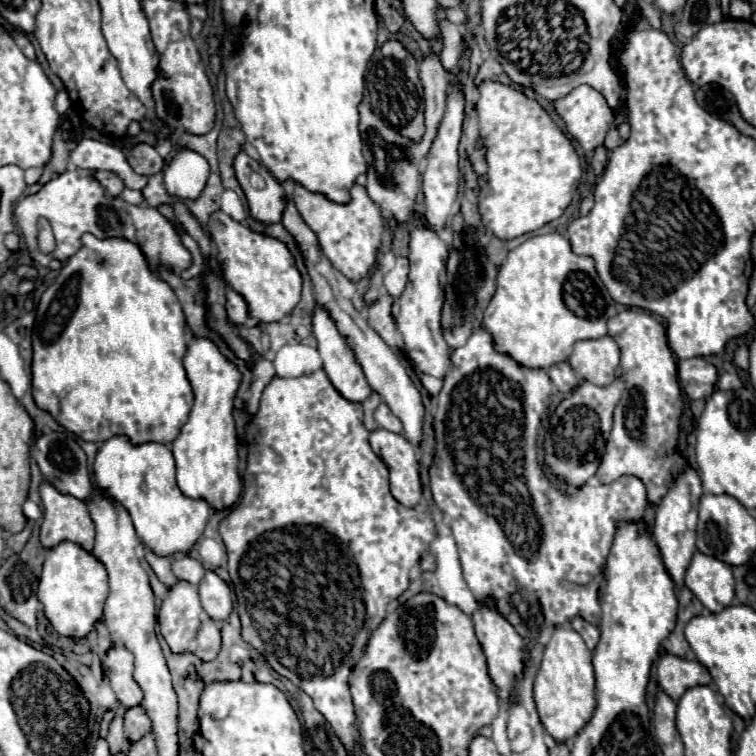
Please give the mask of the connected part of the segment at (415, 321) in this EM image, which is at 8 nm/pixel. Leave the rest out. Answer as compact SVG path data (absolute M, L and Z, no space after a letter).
M423 217L417 219L415 229L411 231L409 263L409 283L403 295L399 297L401 313L397 319L397 329L405 339L405 355L413 361L413 365L427 375L443 379L451 367L452 352L441 330L441 310L447 279L447 245L439 239L437 233L431 233L431 229L423 225Z

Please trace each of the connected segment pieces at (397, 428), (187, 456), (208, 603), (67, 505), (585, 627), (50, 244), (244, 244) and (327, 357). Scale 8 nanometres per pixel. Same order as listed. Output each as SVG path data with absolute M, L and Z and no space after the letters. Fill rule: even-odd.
M385 403L379 405L379 409L375 411L375 421L379 423L379 427L391 431L391 433L397 433L397 435L403 435L403 425L401 421L391 413L391 409L387 409Z
M199 337L191 339L183 365L195 403L189 421L171 443L177 467L177 487L185 497L205 499L215 511L231 509L241 495L241 477L237 471L237 431L233 425L233 399L241 383L241 373L233 363L225 361L209 339Z
M207 571L205 577L203 577L203 581L199 583L199 599L201 599L203 609L207 611L207 615L213 621L227 619L229 613L231 613L231 609L233 609L231 589L213 571Z
M41 485L41 499L45 507L41 523L41 545L51 549L63 541L71 541L81 549L93 553L95 525L83 501L59 493L53 485Z
M575 617L575 619L571 619L571 623L569 623L581 637L583 637L583 641L585 641L585 645L593 651L595 649L595 645L599 643L599 629L595 627L595 625L591 625L591 623L587 623L587 621L583 621L581 617Z
M41 221L41 223L39 223L39 247L41 247L45 253L51 253L51 249L55 247L55 237L53 237L51 227L47 225L47 221Z
M215 211L211 215L207 231L217 245L217 261L223 279L245 299L249 315L259 319L259 323L275 323L289 315L301 299L301 275L289 249L277 239L253 233L223 211Z
M315 309L315 315L313 315L313 335L317 339L317 351L323 359L323 369L331 381L331 385L351 403L361 403L365 401L373 389L367 385L367 379L363 377L363 371L359 369L353 353L351 353L351 347L343 341L343 335L335 329L335 323L331 321L331 317L327 317L327 313L323 313L323 309Z

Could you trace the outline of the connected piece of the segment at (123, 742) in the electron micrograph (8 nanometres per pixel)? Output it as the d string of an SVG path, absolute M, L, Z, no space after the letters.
M115 717L111 727L109 727L109 735L107 735L107 743L109 743L109 749L111 749L111 755L117 755L121 751L125 751L127 747L127 737L123 733L123 719L121 717Z

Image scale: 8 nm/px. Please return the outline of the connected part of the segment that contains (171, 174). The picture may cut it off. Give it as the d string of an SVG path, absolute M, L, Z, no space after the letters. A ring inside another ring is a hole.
M183 149L183 153L175 153L169 167L163 171L165 187L171 195L179 199L199 197L203 185L207 183L209 165L199 157L199 153L191 153Z

